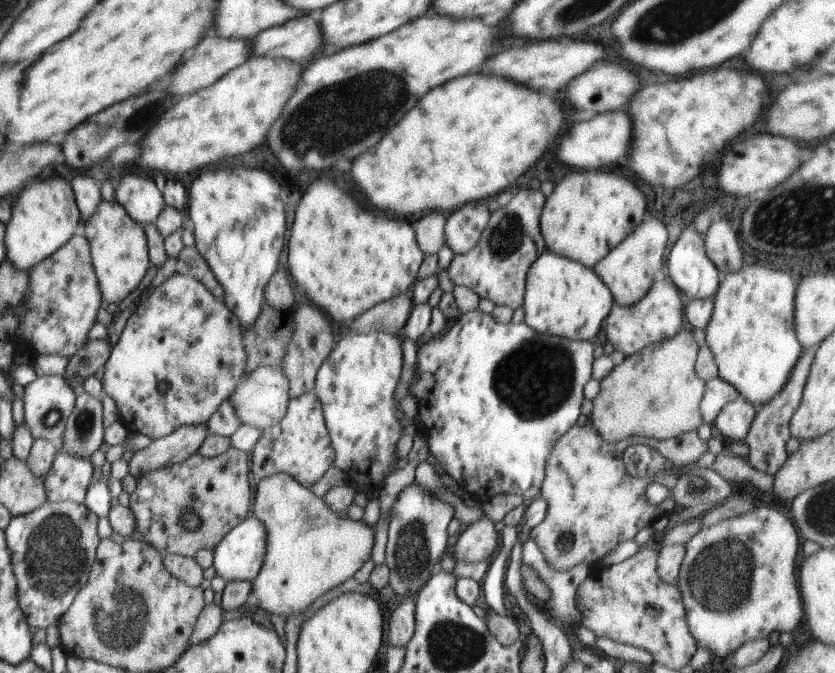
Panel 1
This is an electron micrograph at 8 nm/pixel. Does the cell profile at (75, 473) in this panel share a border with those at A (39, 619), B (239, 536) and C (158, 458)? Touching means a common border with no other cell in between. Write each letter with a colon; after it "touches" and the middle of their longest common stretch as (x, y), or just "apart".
A: touches (65, 501)
B: apart
C: apart

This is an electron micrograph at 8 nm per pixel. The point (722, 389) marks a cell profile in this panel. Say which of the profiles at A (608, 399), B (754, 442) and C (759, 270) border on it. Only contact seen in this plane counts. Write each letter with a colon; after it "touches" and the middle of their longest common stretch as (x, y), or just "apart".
A: touches (700, 402)
B: apart
C: touches (730, 384)

